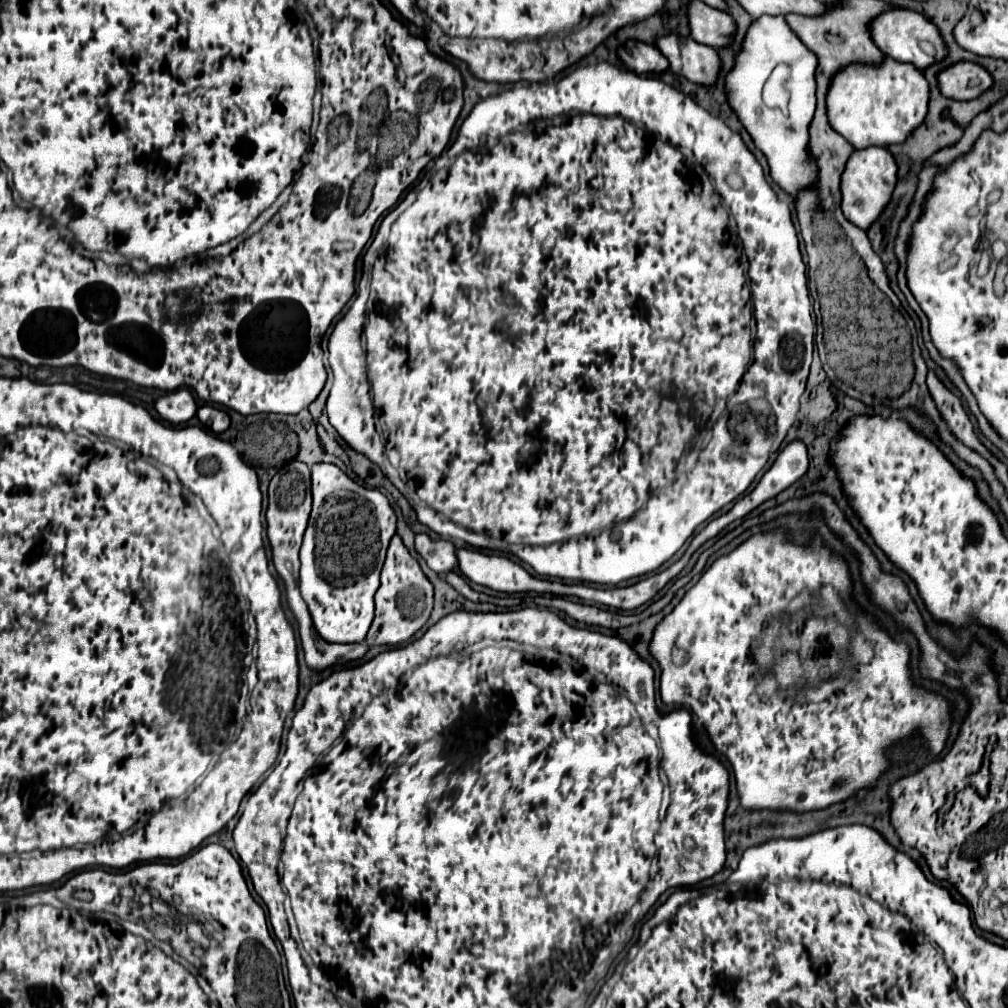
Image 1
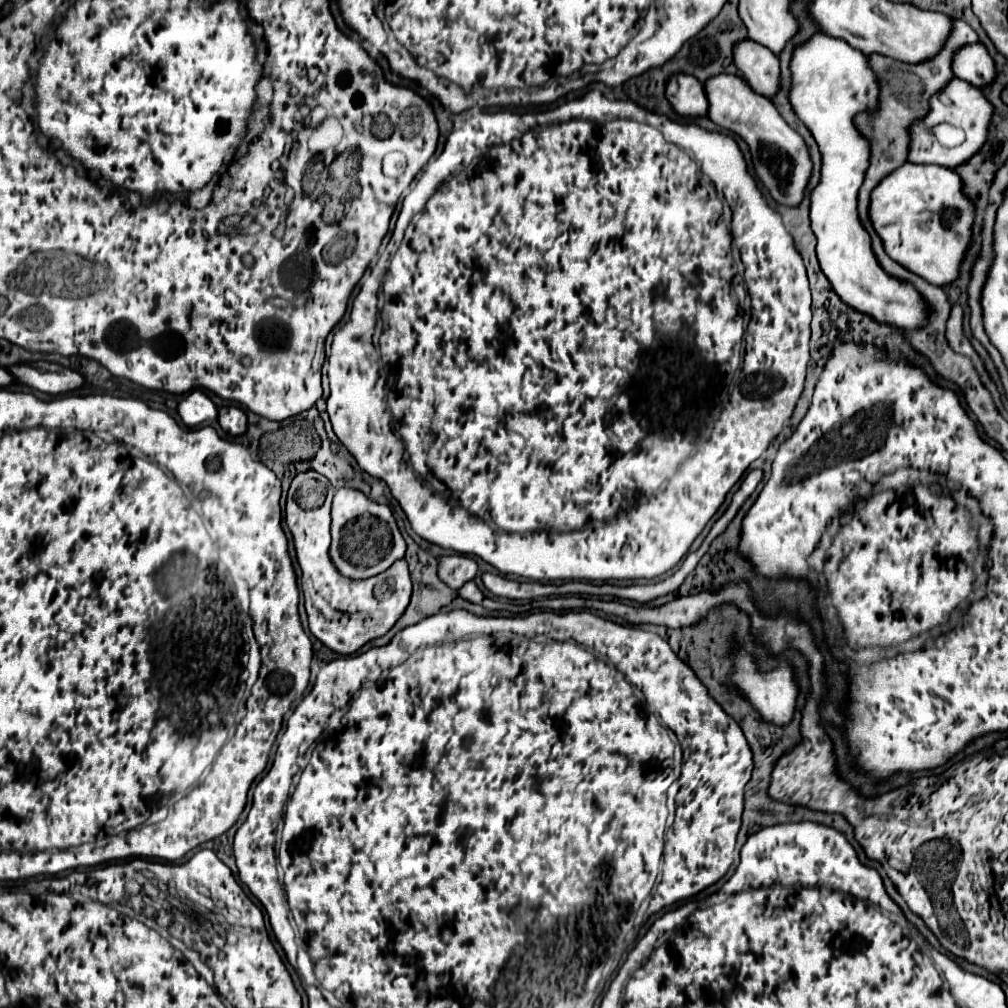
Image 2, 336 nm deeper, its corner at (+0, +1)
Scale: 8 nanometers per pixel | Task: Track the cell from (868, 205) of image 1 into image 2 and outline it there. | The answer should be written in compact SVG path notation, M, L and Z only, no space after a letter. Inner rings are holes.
M908 163L894 169L890 175L880 181L870 195L870 221L876 229L876 233L882 239L884 251L888 257L892 257L902 267L910 269L912 273L920 275L922 279L934 283L934 285L946 285L958 277L958 267L962 261L962 255L970 243L970 227L974 221L974 207L966 197L962 197L962 181L958 181L958 175L942 165L914 165Z

